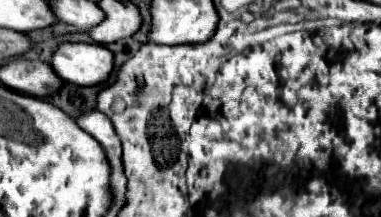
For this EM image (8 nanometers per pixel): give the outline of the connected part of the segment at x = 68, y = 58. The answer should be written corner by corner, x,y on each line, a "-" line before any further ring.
64,43
56,49
50,65
64,81
94,87
108,81
114,69
114,55
98,43

